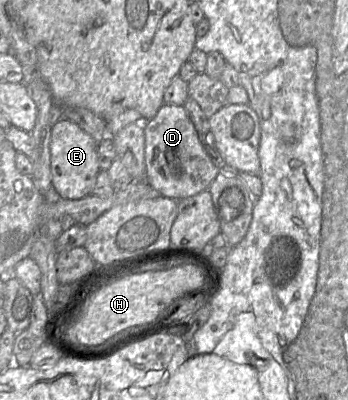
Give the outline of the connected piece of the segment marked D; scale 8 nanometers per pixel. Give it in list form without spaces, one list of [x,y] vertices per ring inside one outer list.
[[[163,103],[157,114],[149,121],[144,121],[146,181],[162,196],[176,201],[194,196],[207,190],[220,172],[203,146],[198,133],[184,106]]]

